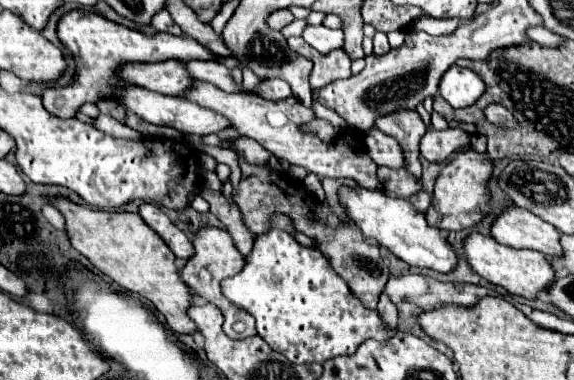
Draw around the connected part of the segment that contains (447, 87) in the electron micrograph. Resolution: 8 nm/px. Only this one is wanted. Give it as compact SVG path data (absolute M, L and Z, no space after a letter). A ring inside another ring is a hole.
M453 65L445 71L439 83L439 93L451 107L463 109L477 103L477 99L485 93L485 83L475 71Z

